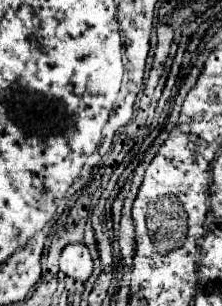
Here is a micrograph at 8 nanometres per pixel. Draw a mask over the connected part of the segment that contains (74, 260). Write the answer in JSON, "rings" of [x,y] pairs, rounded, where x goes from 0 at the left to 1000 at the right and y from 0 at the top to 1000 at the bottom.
{"rings":[[[333,794],[333,801],[288,807],[288,820],[270,833],[270,879],[297,905],[378,931],[414,905],[414,879],[423,879],[423,859],[414,859],[414,840],[405,840],[387,801]]]}

